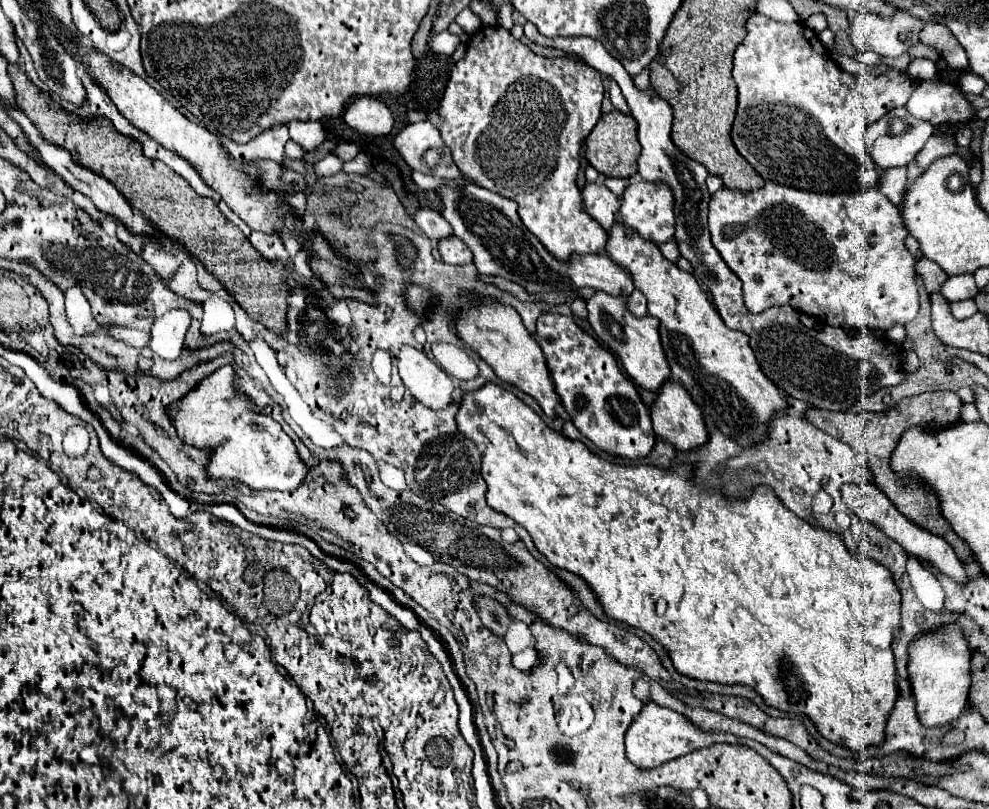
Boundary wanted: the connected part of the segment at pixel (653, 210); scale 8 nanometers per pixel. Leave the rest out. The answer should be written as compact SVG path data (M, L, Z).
M631 182L621 196L619 222L631 232L635 230L647 242L667 242L675 234L675 216L673 216L673 192L663 184L653 182Z

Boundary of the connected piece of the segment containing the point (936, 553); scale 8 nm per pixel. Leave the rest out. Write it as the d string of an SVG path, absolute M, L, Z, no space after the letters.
M845 484L841 488L841 496L843 496L843 502L847 504L847 508L861 520L865 522L871 522L873 526L877 526L883 534L887 534L889 538L893 538L909 556L921 560L921 562L927 562L931 564L933 568L937 568L941 574L947 574L949 578L955 578L955 582L967 582L967 572L961 564L961 560L957 558L957 554L953 552L953 548L943 540L943 538L937 538L935 534L919 528L917 524L913 524L911 520L907 520L895 506L893 502L875 486L875 484Z

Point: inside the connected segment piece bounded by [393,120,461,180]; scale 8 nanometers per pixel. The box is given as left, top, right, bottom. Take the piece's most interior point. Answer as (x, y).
(420, 145)

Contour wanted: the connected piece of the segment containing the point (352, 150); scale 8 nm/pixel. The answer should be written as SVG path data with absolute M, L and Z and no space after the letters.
M339 142L339 144L337 144L337 148L335 148L335 150L331 150L331 154L335 154L337 158L341 158L343 162L353 160L359 152L361 152L361 148L359 148L357 144L353 144L353 142Z

